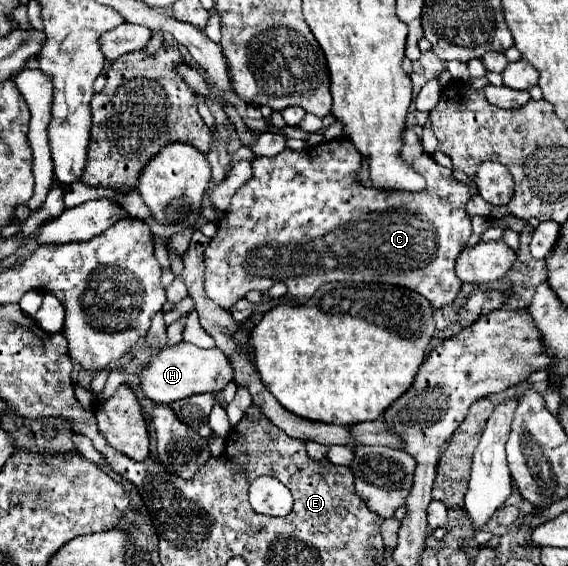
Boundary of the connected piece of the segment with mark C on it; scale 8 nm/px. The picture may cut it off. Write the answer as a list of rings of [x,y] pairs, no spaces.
[[[406,129],[402,135],[402,149],[400,149],[400,157],[404,159],[404,163],[408,163],[414,171],[418,171],[424,179],[426,179],[426,189],[424,191],[388,191],[388,189],[374,189],[374,187],[364,187],[362,183],[358,183],[358,171],[360,171],[360,163],[362,163],[362,155],[356,151],[356,147],[352,145],[350,139],[342,137],[342,139],[334,139],[334,141],[326,141],[322,145],[316,147],[306,147],[302,151],[292,151],[292,149],[284,149],[282,153],[274,155],[274,157],[254,157],[252,159],[252,177],[250,181],[246,181],[232,197],[232,203],[228,207],[226,213],[220,213],[218,217],[218,231],[212,237],[208,249],[204,251],[204,263],[206,263],[206,295],[218,303],[222,309],[230,309],[238,299],[242,299],[248,291],[256,289],[266,293],[276,281],[286,283],[288,293],[286,293],[286,303],[306,303],[324,283],[332,283],[332,281],[376,281],[376,283],[392,283],[392,285],[402,285],[406,289],[412,289],[420,295],[424,295],[432,307],[438,311],[444,305],[452,303],[460,289],[462,289],[462,281],[456,277],[454,273],[454,263],[458,253],[462,251],[462,247],[468,243],[470,235],[472,235],[472,225],[470,225],[470,215],[466,213],[466,203],[468,203],[468,187],[456,179],[452,179],[452,169],[446,169],[442,165],[438,165],[432,155],[428,155],[422,145],[418,135],[412,129]]]

